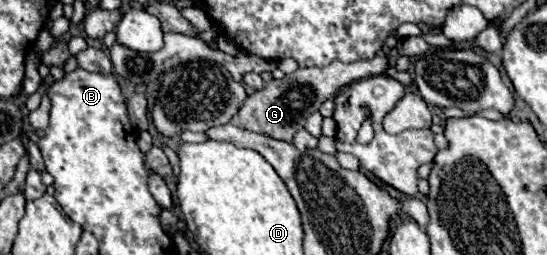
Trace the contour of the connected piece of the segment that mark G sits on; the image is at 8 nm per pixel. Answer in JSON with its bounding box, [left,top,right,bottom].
[232,57,388,141]

